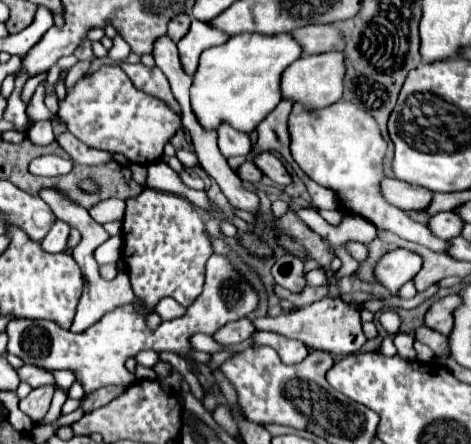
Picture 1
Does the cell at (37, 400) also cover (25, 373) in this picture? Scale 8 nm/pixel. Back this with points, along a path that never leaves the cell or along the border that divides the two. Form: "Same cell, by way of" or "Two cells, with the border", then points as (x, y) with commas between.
Two cells, with the border (34, 389), (40, 388), (41, 386), (54, 386)

